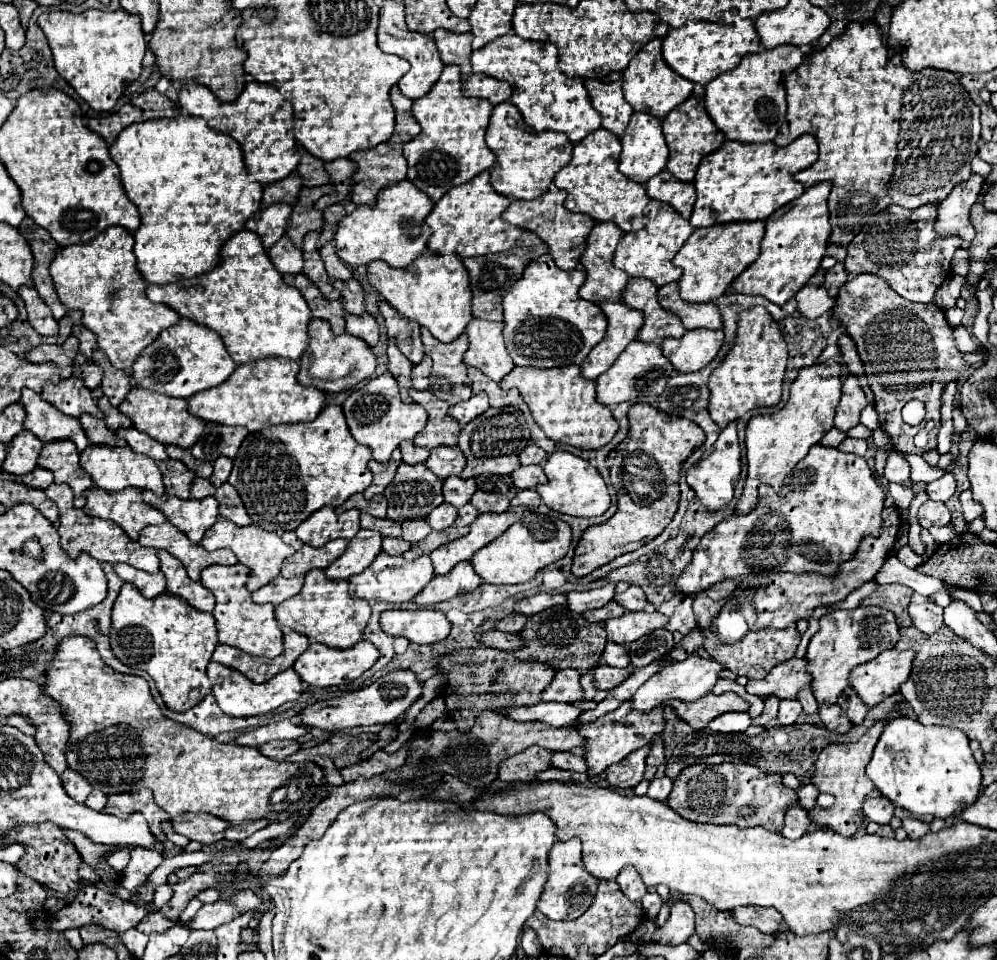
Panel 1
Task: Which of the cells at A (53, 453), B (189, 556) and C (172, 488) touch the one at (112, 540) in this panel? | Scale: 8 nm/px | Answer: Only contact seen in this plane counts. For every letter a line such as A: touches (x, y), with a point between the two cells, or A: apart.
A: touches (72, 492)
B: touches (146, 546)
C: apart

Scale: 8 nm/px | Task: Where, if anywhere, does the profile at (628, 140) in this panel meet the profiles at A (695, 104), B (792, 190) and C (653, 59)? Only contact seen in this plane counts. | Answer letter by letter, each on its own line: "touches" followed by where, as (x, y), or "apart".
A: touches (666, 143)
B: apart
C: touches (649, 114)

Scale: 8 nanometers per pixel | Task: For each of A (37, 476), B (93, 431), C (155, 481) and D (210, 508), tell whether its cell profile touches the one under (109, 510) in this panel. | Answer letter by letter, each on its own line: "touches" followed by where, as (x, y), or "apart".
A: apart
B: apart
C: touches (117, 490)
D: touches (155, 508)

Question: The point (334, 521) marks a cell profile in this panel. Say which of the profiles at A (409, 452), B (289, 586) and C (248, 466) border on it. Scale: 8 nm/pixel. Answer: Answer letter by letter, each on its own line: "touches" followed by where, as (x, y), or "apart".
A: apart
B: apart
C: touches (313, 513)

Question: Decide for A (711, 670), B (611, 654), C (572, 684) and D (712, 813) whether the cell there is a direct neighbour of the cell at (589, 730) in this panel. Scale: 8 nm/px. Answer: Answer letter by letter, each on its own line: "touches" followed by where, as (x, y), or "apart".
A: touches (642, 711)
B: apart
C: apart
D: apart

